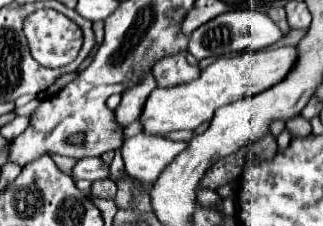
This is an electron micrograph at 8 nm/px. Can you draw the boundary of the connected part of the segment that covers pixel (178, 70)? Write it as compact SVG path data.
M186 52L172 56L170 60L160 60L152 72L158 88L172 88L178 84L186 84L200 76L200 70L186 62Z

